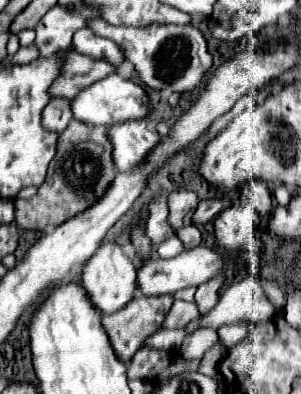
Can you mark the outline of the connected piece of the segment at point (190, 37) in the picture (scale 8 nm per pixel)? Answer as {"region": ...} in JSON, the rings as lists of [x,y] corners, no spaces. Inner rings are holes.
{"region":[[[99,19],[99,23],[91,23],[91,29],[99,37],[107,37],[119,45],[119,49],[125,53],[125,59],[129,59],[139,73],[141,83],[145,83],[151,89],[169,89],[175,93],[189,91],[197,87],[205,73],[209,71],[213,59],[207,51],[205,37],[199,29],[193,25],[187,27],[115,27],[111,23],[105,23]]]}

